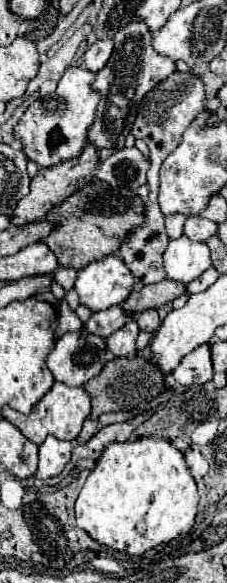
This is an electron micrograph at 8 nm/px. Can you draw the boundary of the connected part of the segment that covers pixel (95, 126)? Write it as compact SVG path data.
M135 20L129 22L125 28L121 28L115 38L115 50L107 62L107 66L97 74L97 80L93 82L93 90L101 94L101 102L97 106L97 116L95 122L89 126L89 142L95 148L121 148L125 146L125 138L131 134L133 120L137 116L139 102L143 96L153 90L161 80L167 80L175 72L175 62L159 56L151 48L151 32L149 28Z

